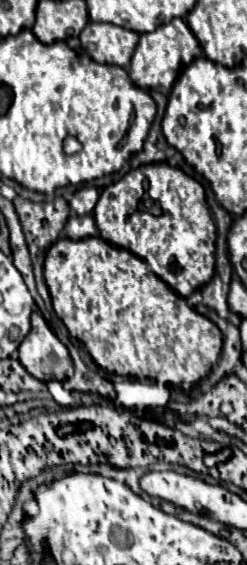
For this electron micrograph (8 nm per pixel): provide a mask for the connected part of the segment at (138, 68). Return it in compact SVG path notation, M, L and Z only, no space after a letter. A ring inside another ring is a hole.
M175 18L170 23L156 27L152 33L140 35L140 43L132 55L130 61L130 79L142 87L142 89L170 89L180 71L192 63L196 57L202 55L202 47L198 39L192 35L190 27L182 18ZM186 49L186 57L182 57L182 51Z

